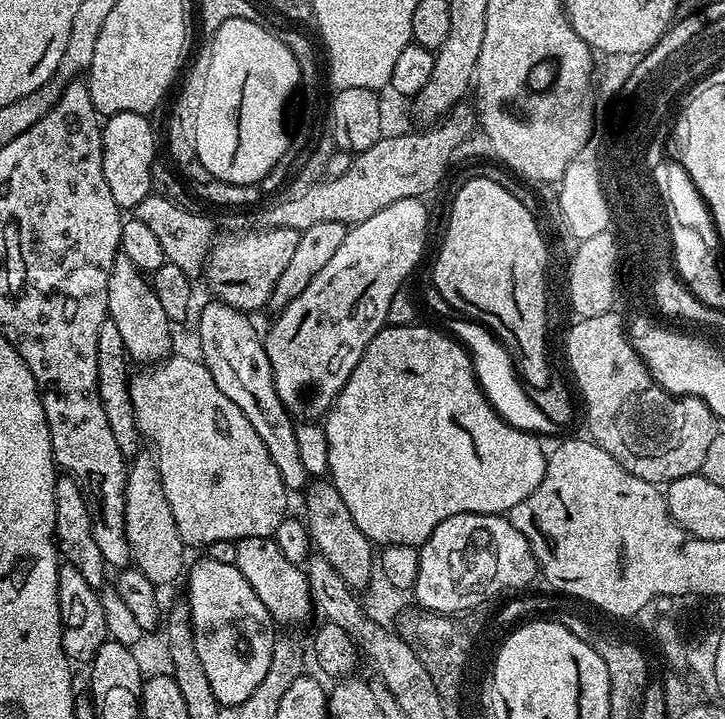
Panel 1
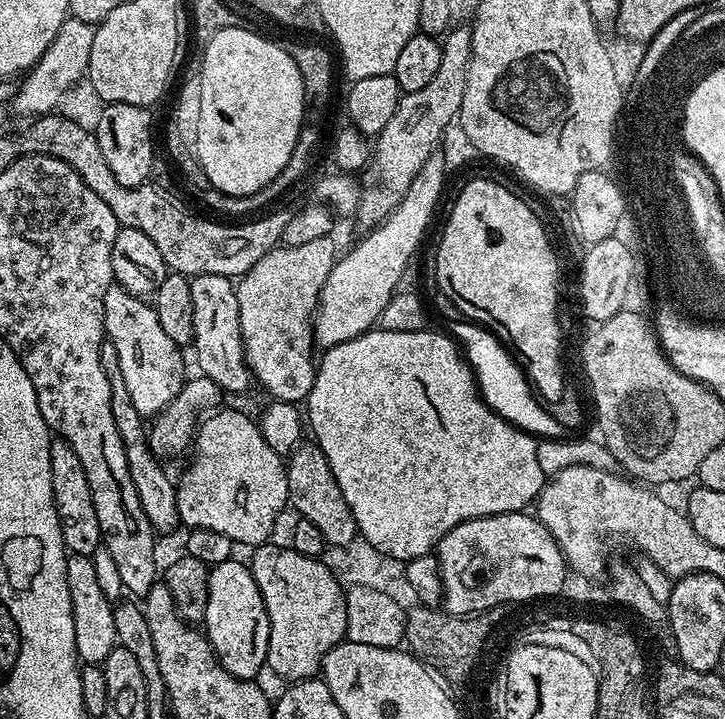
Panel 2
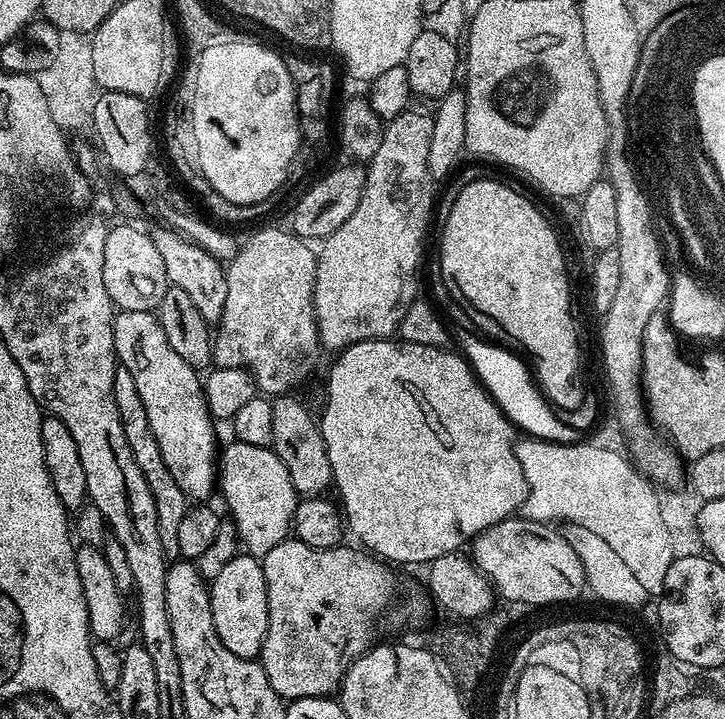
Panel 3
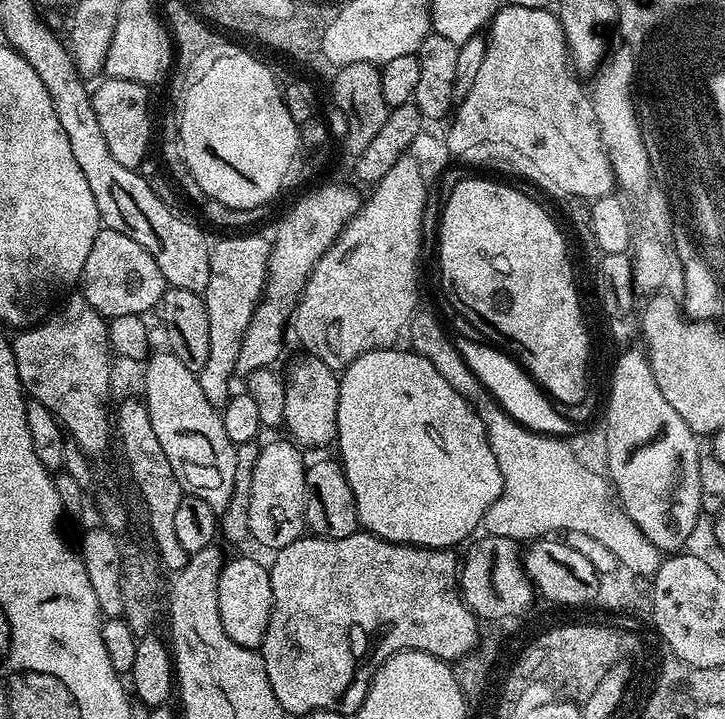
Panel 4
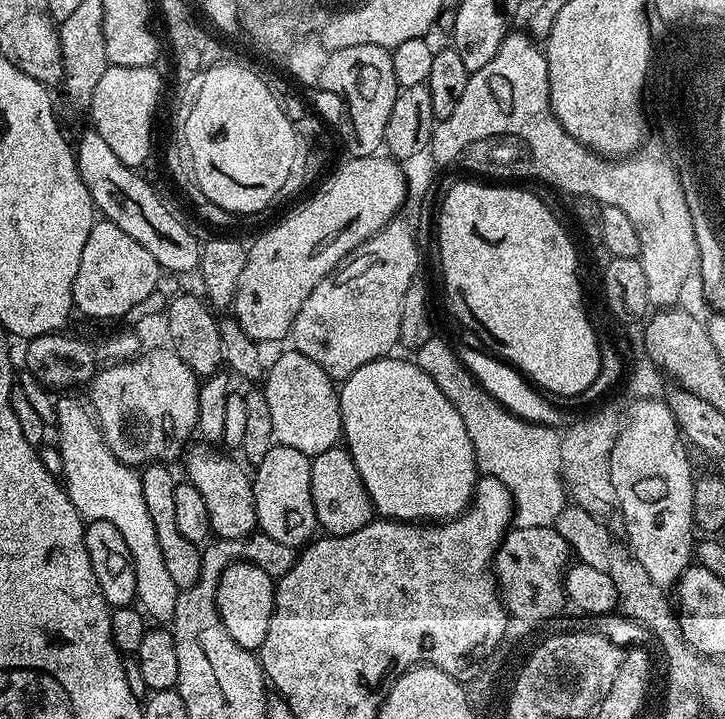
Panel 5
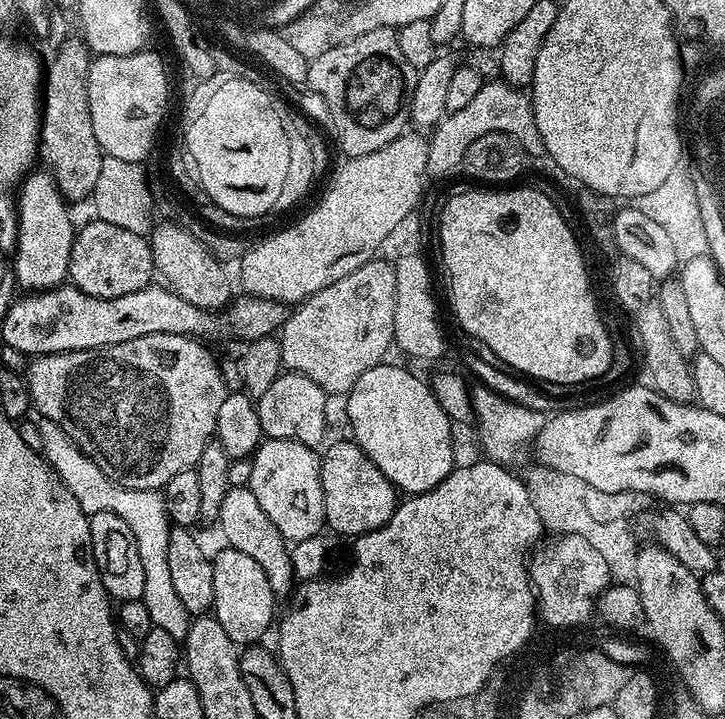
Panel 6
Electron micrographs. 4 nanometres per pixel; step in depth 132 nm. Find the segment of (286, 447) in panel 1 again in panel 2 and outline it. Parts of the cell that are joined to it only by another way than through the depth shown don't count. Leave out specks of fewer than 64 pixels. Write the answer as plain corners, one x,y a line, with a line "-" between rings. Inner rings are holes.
206,274
205,276
191,277
190,298
194,298
194,338
191,351
196,351
196,364
199,375
210,378
225,393
244,392
248,387
253,387
254,377
248,368
244,357
244,343
242,342
242,326
238,312
238,294
236,284
229,277

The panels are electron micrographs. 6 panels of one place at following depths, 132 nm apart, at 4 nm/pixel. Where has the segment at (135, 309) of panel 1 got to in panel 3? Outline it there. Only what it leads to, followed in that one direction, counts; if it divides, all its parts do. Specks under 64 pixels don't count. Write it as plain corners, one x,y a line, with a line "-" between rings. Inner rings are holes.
117,311
112,325
116,359
130,370
134,386
138,386
142,406
146,406
146,415
150,418
150,430
154,430
154,438
158,438
162,459
170,474
174,474
174,482
178,482
193,501
207,501
218,484
217,425
208,410
197,369
190,367
170,347
170,342
166,342
160,321
152,312

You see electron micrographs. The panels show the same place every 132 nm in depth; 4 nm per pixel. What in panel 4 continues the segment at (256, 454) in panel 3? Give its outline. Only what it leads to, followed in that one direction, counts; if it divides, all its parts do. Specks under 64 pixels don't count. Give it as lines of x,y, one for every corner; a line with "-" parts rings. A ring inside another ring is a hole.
276,440
273,444
264,444
258,454
258,462
254,462
254,478
250,485
250,530
251,539
257,540
264,548
279,550
290,546
290,542
299,540
305,535
304,523
304,469
306,460
300,457
301,449
288,440

